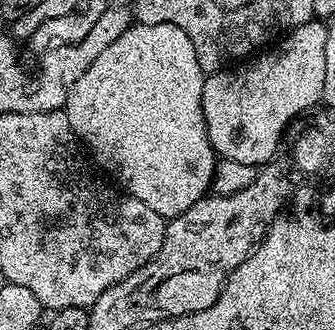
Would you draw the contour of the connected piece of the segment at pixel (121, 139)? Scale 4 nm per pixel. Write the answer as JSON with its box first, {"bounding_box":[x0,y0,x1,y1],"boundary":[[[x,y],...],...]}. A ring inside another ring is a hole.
{"bounding_box":[65,21,219,217],"boundary":[[[137,21],[91,61],[91,69],[67,93],[65,116],[78,140],[93,150],[92,162],[106,176],[114,175],[124,194],[143,201],[162,217],[191,209],[191,205],[210,194],[213,186],[219,156],[213,150],[203,117],[205,77],[206,72],[199,69],[199,57],[195,57],[195,45],[191,45],[191,37],[183,29],[170,23]]]}

